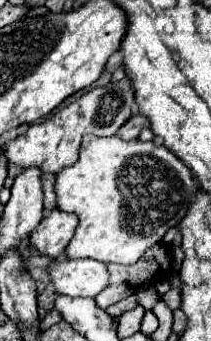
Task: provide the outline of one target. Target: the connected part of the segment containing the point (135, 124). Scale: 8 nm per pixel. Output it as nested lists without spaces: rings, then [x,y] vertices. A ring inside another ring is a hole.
[[[133,115],[129,121],[125,121],[123,123],[123,127],[117,131],[117,135],[121,137],[121,139],[137,139],[137,135],[139,135],[139,131],[141,131],[141,127],[147,123],[147,119],[143,117],[143,115]]]

